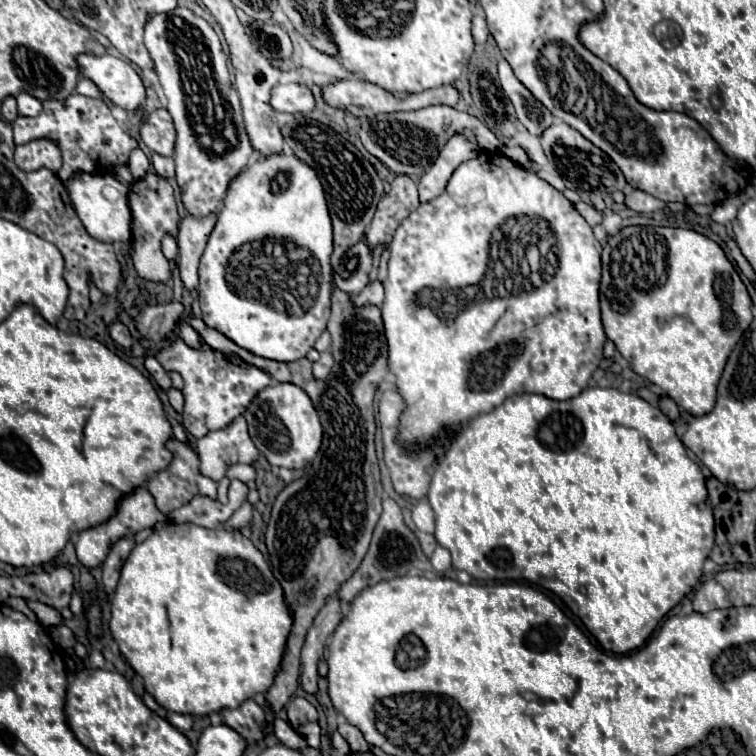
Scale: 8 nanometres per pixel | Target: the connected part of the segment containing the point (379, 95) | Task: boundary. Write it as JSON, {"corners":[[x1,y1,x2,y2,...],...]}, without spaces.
{"corners":[[349,78,331,86,323,88,323,96,327,100,329,106,333,108,343,108,347,112,351,112,353,116,365,116,365,118,373,118,381,112,399,112,399,110,419,110,425,106,433,106,433,104,445,104,445,106,455,106,459,100,459,92,453,86,439,86,433,90,425,90,419,94,393,94,389,90,383,90,377,84,371,82,363,82,359,78]]}

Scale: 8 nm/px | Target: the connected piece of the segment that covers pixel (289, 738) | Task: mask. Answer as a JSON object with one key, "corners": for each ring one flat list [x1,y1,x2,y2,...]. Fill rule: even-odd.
{"corners":[[275,726,275,736,289,748,295,748,295,750,301,750,307,746,305,738,293,728,293,726]]}

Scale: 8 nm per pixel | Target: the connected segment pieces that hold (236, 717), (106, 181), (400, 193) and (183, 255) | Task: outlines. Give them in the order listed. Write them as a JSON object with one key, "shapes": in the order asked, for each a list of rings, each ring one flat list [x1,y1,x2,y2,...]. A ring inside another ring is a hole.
{"shapes":[[[245,700,233,710,221,710,221,714,225,716,225,724,237,730,247,742,259,742,267,736,267,730,271,730,271,724,263,720,265,710,253,700]],[[75,174,67,182,71,204,83,222,85,230,99,242,129,242,131,240,131,210,129,210,129,188,117,182,109,174]],[[395,176,391,188,377,204,377,212,373,222,367,228,367,244,371,248,383,246,383,254,379,260,379,274,377,280,383,282,387,278,387,260,389,260,389,244,399,228,399,224,419,206,417,200,417,184,409,176]],[[215,214,205,218,185,216,185,220,179,224,179,270,181,280,185,288,193,290,197,286,197,268,199,260,203,256,203,250,207,246,209,234,215,226]]]}

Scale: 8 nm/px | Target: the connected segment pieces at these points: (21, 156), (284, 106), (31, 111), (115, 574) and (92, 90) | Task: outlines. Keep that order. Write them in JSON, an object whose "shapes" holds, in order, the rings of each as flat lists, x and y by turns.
{"shapes":[[[33,140,15,148,15,164,25,172,39,168,51,168,57,172,61,168,61,152,51,140]],[[277,84,273,88,271,106,277,112,307,114,315,108,315,96,307,86,301,84]],[[19,94,17,96,17,108,19,116,37,116,41,112,41,102,35,100,31,94]],[[123,538,123,540,115,542,107,560,103,562,103,590,107,596,111,596,115,592,115,586,119,582,119,572,125,564,129,552,133,550,133,546,135,546,135,542,131,538]],[[81,78,79,80,79,84,77,84,77,92,79,94,83,94,83,96,91,96,91,98,99,98,101,96,101,90,97,88,97,84,95,82,91,82,89,78]]]}

